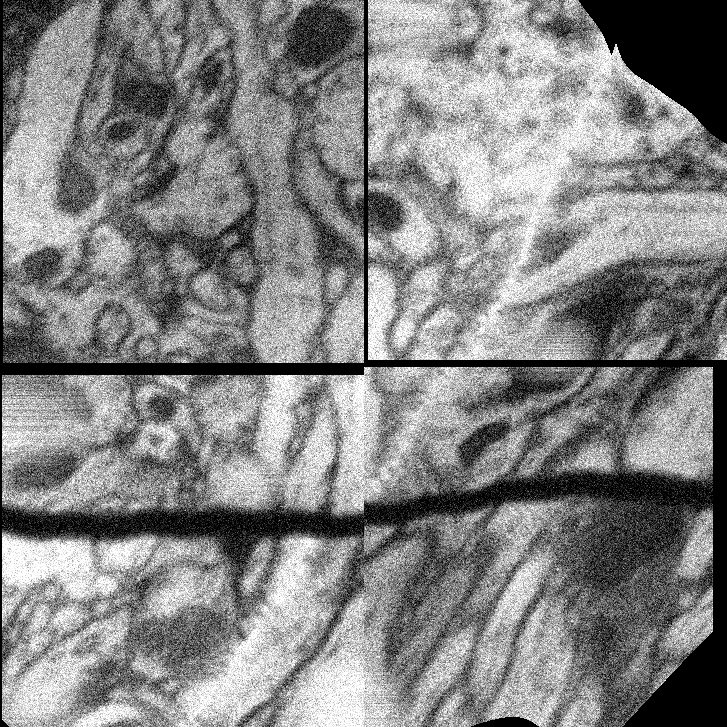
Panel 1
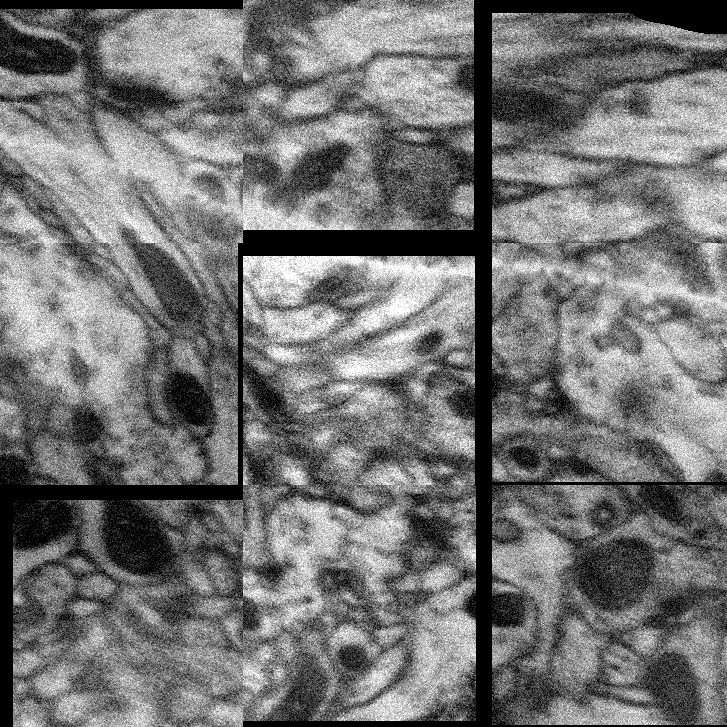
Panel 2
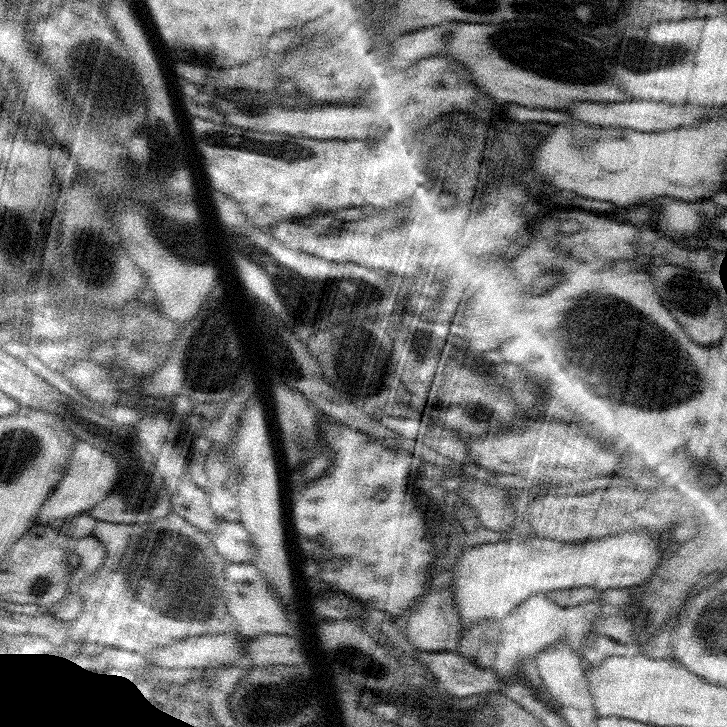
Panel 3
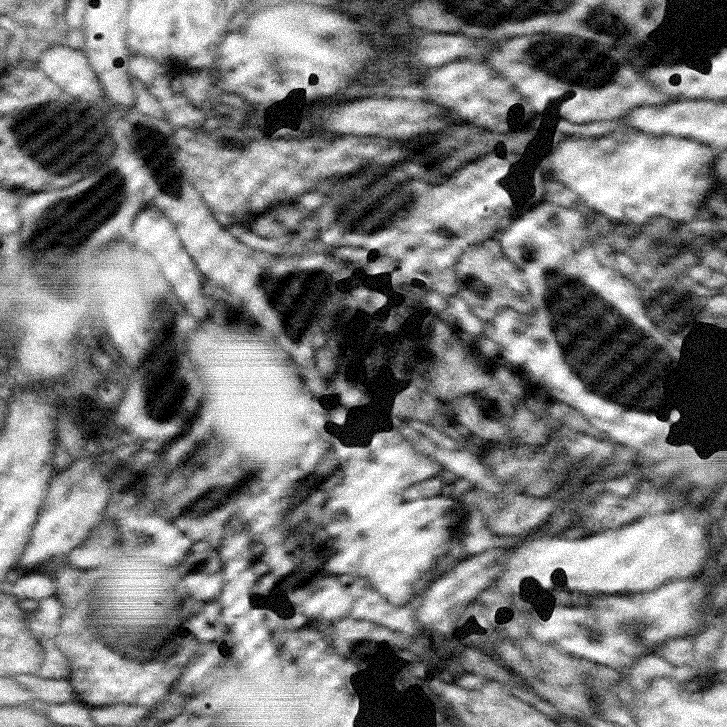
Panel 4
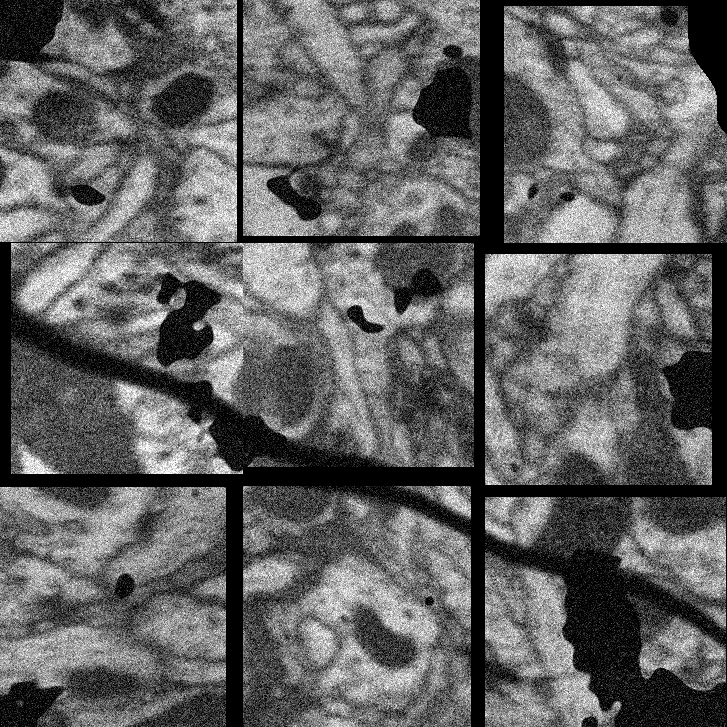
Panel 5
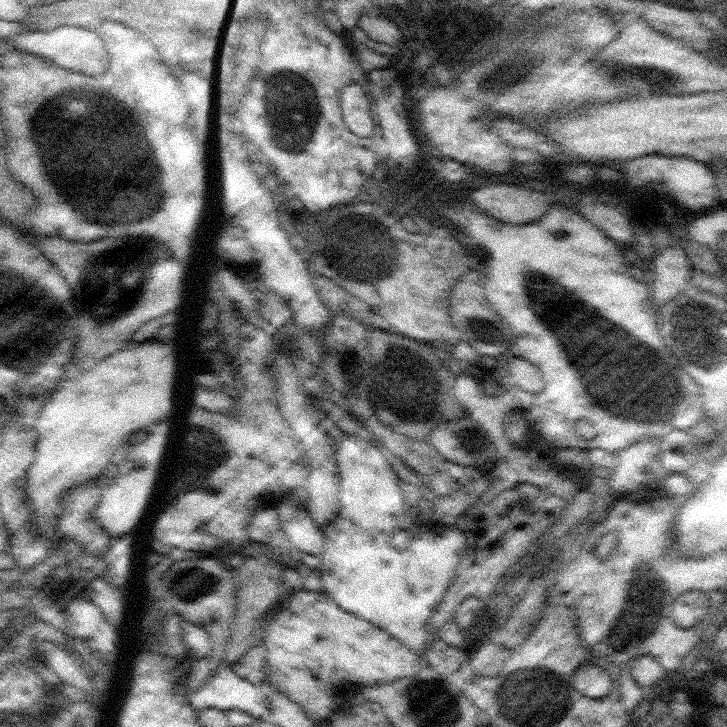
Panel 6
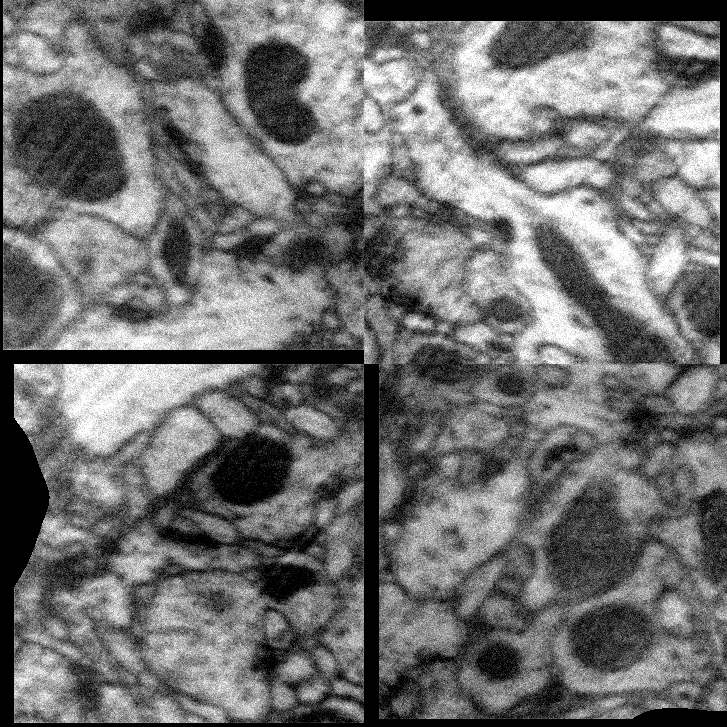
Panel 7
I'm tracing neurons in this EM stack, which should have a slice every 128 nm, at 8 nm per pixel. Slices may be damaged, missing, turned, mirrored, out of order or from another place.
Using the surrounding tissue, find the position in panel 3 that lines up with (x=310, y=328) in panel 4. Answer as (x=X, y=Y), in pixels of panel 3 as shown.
(x=314, y=325)

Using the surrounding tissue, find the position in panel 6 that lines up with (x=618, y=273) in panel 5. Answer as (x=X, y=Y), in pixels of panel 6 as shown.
(x=39, y=478)

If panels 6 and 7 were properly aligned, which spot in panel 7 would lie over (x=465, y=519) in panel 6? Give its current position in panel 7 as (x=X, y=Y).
(x=522, y=459)

